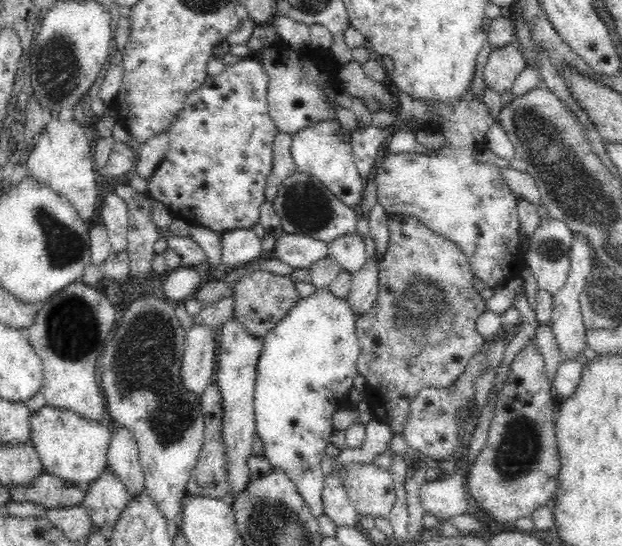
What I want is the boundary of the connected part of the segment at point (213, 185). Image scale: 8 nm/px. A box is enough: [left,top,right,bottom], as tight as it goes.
[147,58,296,234]

